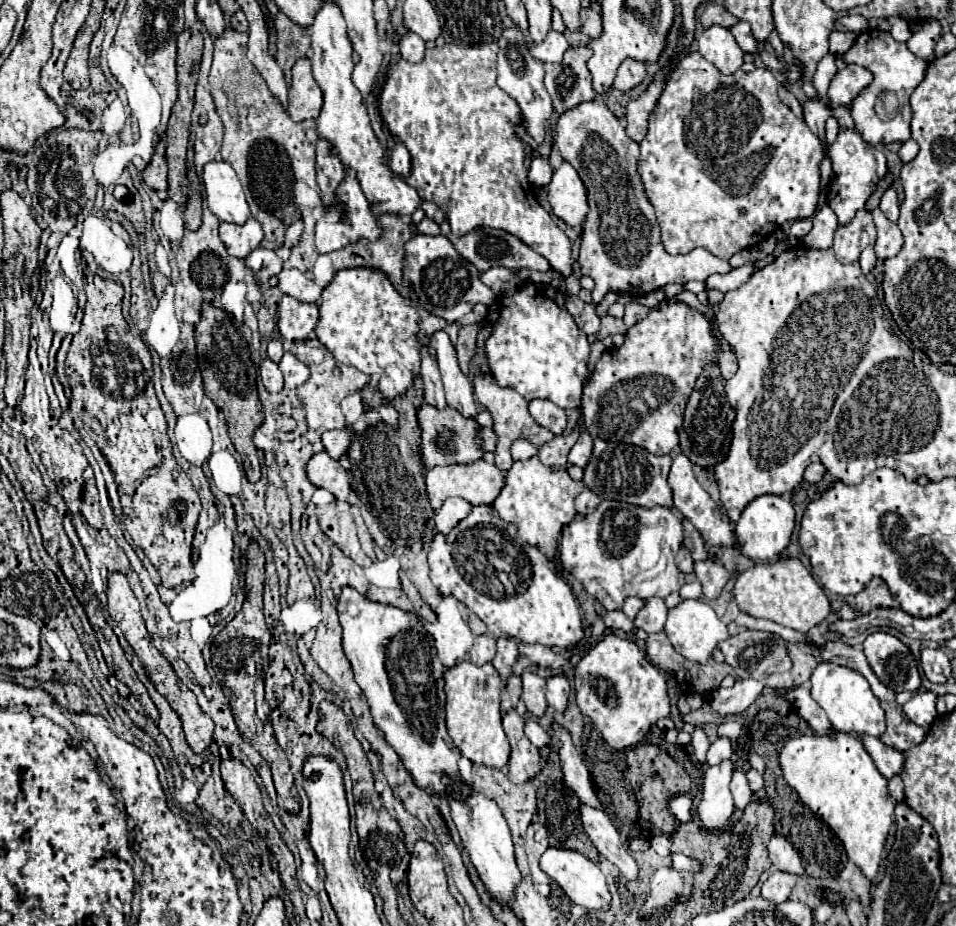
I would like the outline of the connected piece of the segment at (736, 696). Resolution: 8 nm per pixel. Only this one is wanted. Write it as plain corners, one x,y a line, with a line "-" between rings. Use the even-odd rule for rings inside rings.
737,679
735,685
731,689
715,689
715,693
711,693
711,707
715,713
719,715
735,715
735,713
741,713
745,711
755,699
757,695
761,695
763,691
763,681
757,681
757,679

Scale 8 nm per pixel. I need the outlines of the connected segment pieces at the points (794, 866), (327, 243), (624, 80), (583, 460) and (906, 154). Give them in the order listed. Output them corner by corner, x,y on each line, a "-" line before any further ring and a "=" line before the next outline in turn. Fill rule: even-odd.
773,835
769,841
769,859
771,863
785,873
793,873
793,875
803,875
803,863
799,859
799,853
793,849
793,845
781,837
781,835
=
345,169
345,177
339,183
339,187
335,189
335,205
329,205
323,213
323,217
317,221
315,225
315,245
319,253
331,253
331,251
339,251
347,245
353,245
361,239
369,239
369,241
379,241
383,237
383,227
379,225
377,217
371,211
369,201
365,199
359,181
353,173
353,169
=
623,61
619,65
619,71
617,71
617,77
613,81
613,89
617,91
623,91
623,93
629,93
633,87
637,87
639,83
643,83
643,79
647,77
647,71
645,71
645,65
639,63
639,61
=
575,443
569,453
569,465
585,467
591,459
591,453
593,453
593,443
=
915,139
905,141
905,143
903,143
903,147
899,149
899,157
901,157
901,161
903,161
903,163
913,161
913,159
917,157
917,153
919,153
919,145
917,145
917,141
915,141

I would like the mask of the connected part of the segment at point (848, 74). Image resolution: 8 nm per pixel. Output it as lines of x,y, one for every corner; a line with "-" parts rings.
845,65
843,69
839,69
829,85
827,97
829,97
829,105
831,107
847,107
851,109
855,97
867,89
873,81
873,73
861,65

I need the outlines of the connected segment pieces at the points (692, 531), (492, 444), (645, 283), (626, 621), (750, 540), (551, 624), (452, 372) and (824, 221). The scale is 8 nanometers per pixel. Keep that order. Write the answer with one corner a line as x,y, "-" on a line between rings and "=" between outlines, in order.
683,519
683,531
685,531
683,547
687,547
691,551
695,561
705,561
707,559
707,547
705,547
705,541
703,541
701,533
687,519
=
483,429
483,431
479,431
479,437
481,437
481,449
495,453
495,447
497,447
497,435
495,435
495,431
=
589,101
579,105
579,109
571,109
571,113
559,115
557,121
557,139
555,145
561,157
573,165
579,173
585,189
587,189
587,203
589,213
583,221
583,235
581,235
581,251
579,263
583,275
595,281
593,289
593,305
599,305
603,297
611,291
627,293
631,297
643,297
651,291
661,289
667,283
689,283
689,281
705,281
713,273
729,273
731,267
727,261
717,259
707,249
693,249
685,255
669,255
661,241
661,229
657,223
655,209
645,195
645,185
639,175
639,145
627,137
625,127
619,119
609,111
609,107
601,101
=
622,610
607,612
605,615
605,625
609,629
620,629
621,631
625,631
627,635
635,635
635,633
637,633
633,621
631,621
=
761,495
753,499
741,513
741,519
735,523
735,535
739,537
739,549
751,559
771,561
779,557
793,535
795,529
795,509
793,503
779,495
=
489,505
473,507
471,515
465,517
449,535
435,535
429,551
429,567
431,581
443,595
453,595
455,599
459,599
487,627
499,631
501,635
517,637
527,645
539,643
561,649
577,645
585,635
581,609
567,581
551,569
549,559
539,549
519,539
517,527
513,523
503,521
=
437,331
431,335
431,345
437,351
437,363
445,385
447,405
457,409
463,417
475,419
477,417
477,405
473,397
473,385
471,381
461,373
455,357
455,349
449,341
449,335
445,331
=
821,205
811,219
813,219
813,229
807,237
801,239
803,245
811,249
829,249
833,245
833,233
839,227
835,213
831,211
829,205

